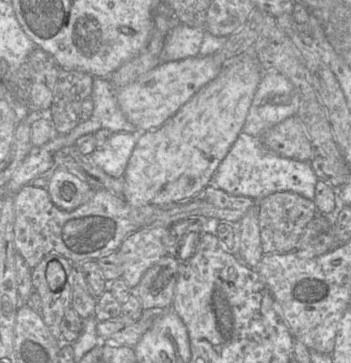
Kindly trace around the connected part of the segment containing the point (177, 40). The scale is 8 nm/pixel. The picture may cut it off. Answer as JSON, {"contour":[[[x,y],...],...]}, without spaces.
{"contour":[[[177,22],[166,38],[160,63],[198,56],[204,32],[202,27],[190,27]]]}

